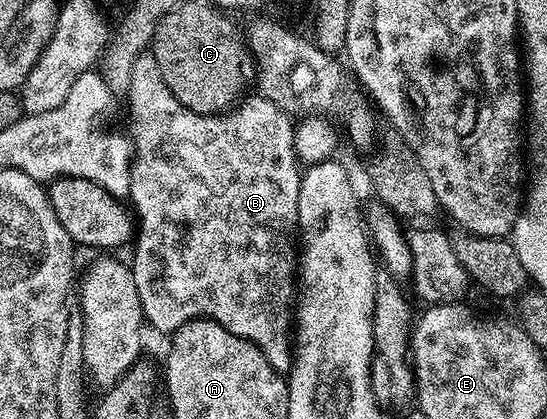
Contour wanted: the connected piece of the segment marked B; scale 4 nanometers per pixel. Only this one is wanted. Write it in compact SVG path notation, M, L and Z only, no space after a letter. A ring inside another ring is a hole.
M147 51L140 53L131 67L131 83L126 93L127 105L131 108L131 121L135 124L132 129L129 129L133 150L129 201L135 204L134 216L138 220L139 217L143 220L140 225L139 222L137 225L137 240L134 242L134 245L136 244L135 254L129 257L129 264L133 283L137 287L139 305L143 308L144 322L152 325L157 331L170 335L182 327L186 321L192 319L215 321L221 327L225 327L225 331L246 341L252 341L267 356L267 360L274 369L290 370L293 341L289 334L293 329L293 298L297 293L297 257L294 252L291 254L291 237L293 241L293 234L296 232L299 220L297 195L299 194L301 173L297 168L289 170L287 177L283 174L283 165L289 164L290 161L292 163L293 155L289 146L289 127L287 129L287 121L283 118L282 111L279 110L280 106L269 100L268 97L254 95L255 97L244 96L238 104L226 110L225 115L189 111L184 105L177 103L173 91L169 91L169 87L165 87L165 79L161 79L157 59Z

